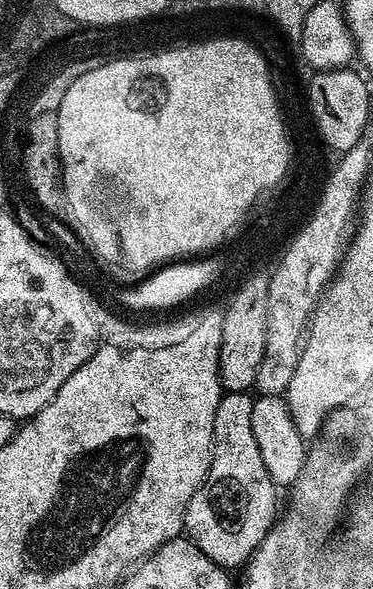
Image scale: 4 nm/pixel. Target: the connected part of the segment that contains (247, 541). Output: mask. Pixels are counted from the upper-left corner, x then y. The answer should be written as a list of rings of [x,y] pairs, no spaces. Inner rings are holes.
[[[228,392],[222,393],[219,400],[219,408],[215,408],[215,428],[213,429],[213,455],[211,456],[211,464],[209,465],[209,475],[203,480],[203,484],[195,492],[195,496],[191,496],[191,500],[185,509],[185,529],[184,533],[187,535],[190,542],[195,545],[207,555],[210,560],[217,566],[222,568],[230,568],[229,566],[237,566],[237,568],[244,567],[245,563],[253,557],[256,550],[266,541],[265,538],[269,534],[269,529],[273,526],[273,517],[277,514],[277,494],[279,494],[278,487],[273,485],[271,476],[267,476],[267,467],[263,465],[263,459],[259,448],[255,445],[255,436],[251,429],[251,408],[253,407],[253,398],[248,393],[231,394]]]

